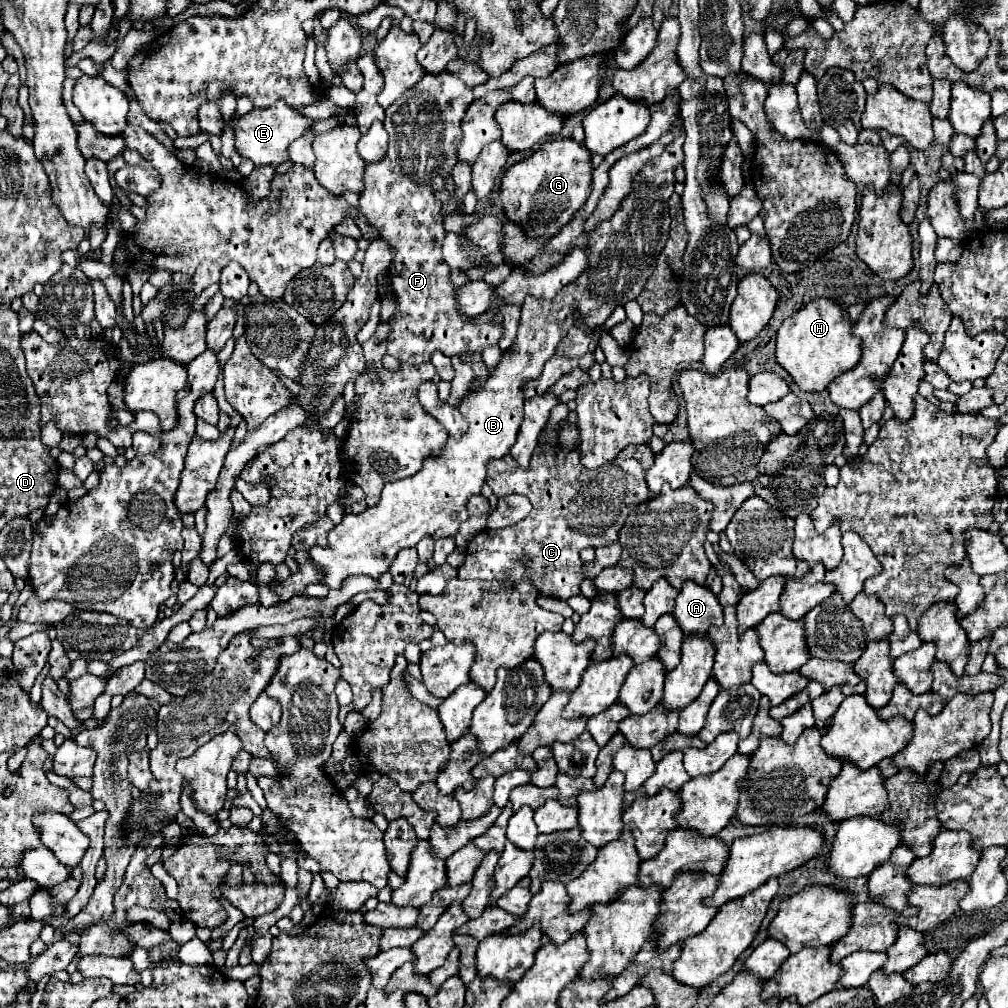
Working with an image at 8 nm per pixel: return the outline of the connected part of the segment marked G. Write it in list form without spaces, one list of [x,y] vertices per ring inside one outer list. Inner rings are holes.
[[[571,138],[543,142],[529,158],[513,164],[501,180],[499,196],[507,220],[517,224],[529,238],[557,236],[587,200],[591,192],[591,170],[591,154],[583,144]]]

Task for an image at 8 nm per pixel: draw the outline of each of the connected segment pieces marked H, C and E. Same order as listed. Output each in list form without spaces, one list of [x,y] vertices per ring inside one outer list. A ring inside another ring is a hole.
[[[817,298],[799,312],[783,320],[777,330],[775,358],[789,372],[793,382],[805,392],[821,392],[843,372],[851,370],[861,358],[861,342],[851,334],[847,310],[833,300]]]
[[[557,434],[553,442],[543,442],[535,448],[527,470],[517,466],[511,454],[491,460],[487,464],[487,484],[493,494],[525,494],[533,504],[533,510],[523,522],[517,522],[511,528],[479,532],[465,550],[465,562],[458,568],[457,577],[461,580],[499,580],[511,586],[527,576],[543,596],[567,600],[579,594],[579,584],[583,580],[579,550],[615,542],[627,514],[637,504],[651,498],[645,470],[655,454],[647,444],[627,446],[615,462],[609,462],[596,472],[581,466],[579,456],[578,449],[559,446]],[[523,558],[527,558],[527,564],[521,562]]]
[[[283,100],[275,102],[273,106],[259,110],[253,108],[251,112],[247,112],[245,116],[237,116],[235,122],[225,122],[225,126],[229,126],[235,134],[235,150],[243,156],[249,158],[255,166],[263,166],[263,164],[271,164],[271,166],[279,166],[283,162],[289,160],[287,156],[287,148],[293,140],[297,140],[299,136],[307,134],[307,130],[311,128],[313,120],[301,116],[299,112],[295,112],[293,108],[289,108]]]

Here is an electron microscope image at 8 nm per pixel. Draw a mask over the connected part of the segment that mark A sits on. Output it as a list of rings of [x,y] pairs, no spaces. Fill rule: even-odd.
[[[691,580],[683,582],[683,588],[675,598],[673,616],[685,636],[705,636],[709,626],[723,624],[723,608],[717,596],[707,586],[699,586]]]

